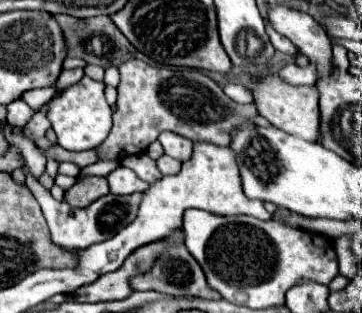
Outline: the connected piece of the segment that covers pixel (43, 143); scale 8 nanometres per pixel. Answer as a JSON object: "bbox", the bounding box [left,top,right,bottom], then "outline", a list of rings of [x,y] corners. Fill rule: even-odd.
{"bbox":[22,113,53,149],"outline":[[[40,113],[40,115],[34,115],[22,131],[24,131],[24,135],[32,140],[40,149],[48,149],[50,145],[53,145],[52,142],[45,138],[48,127],[50,127],[48,119]]]}

